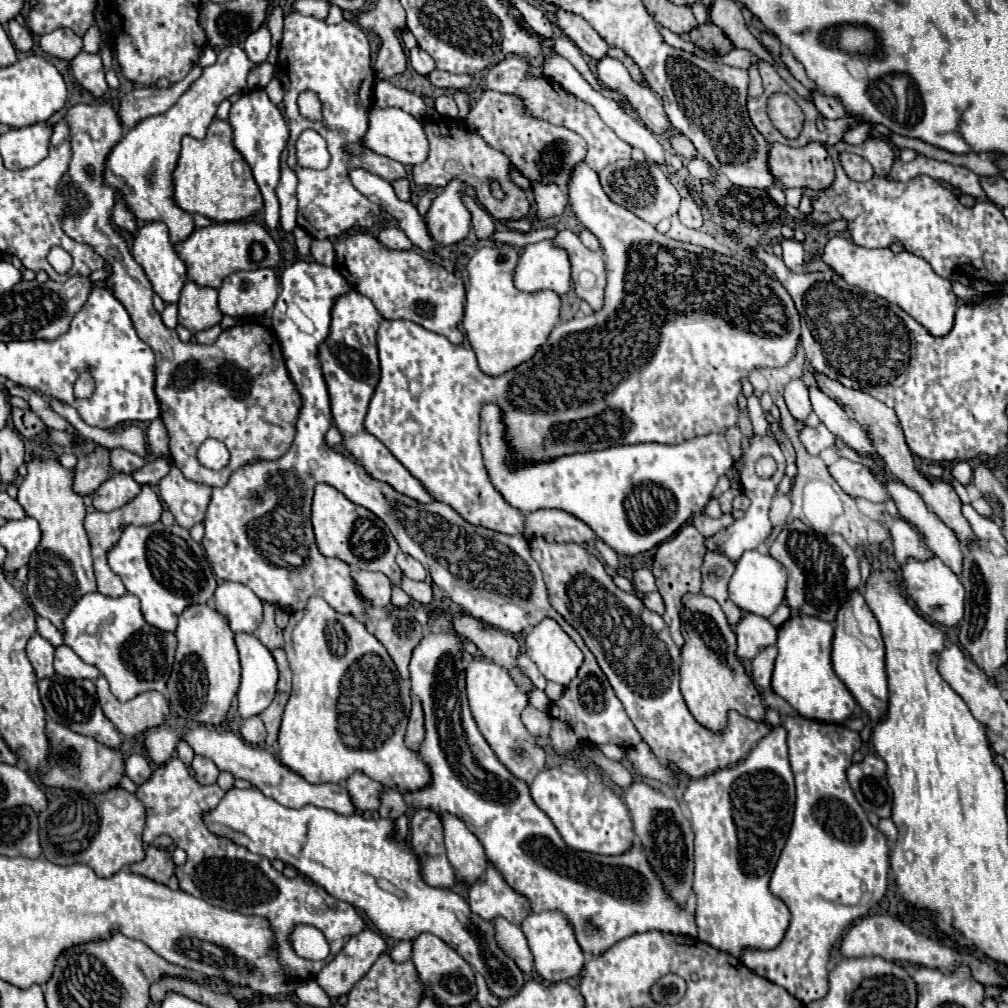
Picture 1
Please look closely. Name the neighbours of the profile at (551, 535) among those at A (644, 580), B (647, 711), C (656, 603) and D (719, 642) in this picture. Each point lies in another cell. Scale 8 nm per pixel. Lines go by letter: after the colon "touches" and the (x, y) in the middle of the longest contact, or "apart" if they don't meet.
A: apart
B: touches (557, 542)
C: apart
D: apart

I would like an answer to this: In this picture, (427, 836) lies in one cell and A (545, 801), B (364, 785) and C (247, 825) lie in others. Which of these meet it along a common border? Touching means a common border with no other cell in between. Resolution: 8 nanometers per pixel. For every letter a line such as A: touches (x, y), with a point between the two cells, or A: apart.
A: apart
B: apart
C: touches (420, 872)

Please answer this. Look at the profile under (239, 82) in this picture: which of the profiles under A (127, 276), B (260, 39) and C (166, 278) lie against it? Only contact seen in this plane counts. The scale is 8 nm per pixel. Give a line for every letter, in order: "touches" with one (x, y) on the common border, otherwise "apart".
A: touches (107, 158)
B: touches (248, 56)
C: touches (165, 226)

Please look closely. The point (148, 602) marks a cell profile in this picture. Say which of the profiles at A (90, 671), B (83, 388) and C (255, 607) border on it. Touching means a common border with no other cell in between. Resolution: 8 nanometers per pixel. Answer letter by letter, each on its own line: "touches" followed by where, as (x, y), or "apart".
A: apart
B: apart
C: touches (214, 590)

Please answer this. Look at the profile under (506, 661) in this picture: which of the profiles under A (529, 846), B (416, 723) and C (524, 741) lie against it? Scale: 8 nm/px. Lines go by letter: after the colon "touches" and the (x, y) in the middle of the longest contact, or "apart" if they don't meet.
A: touches (457, 634)
B: apart
C: touches (512, 677)

